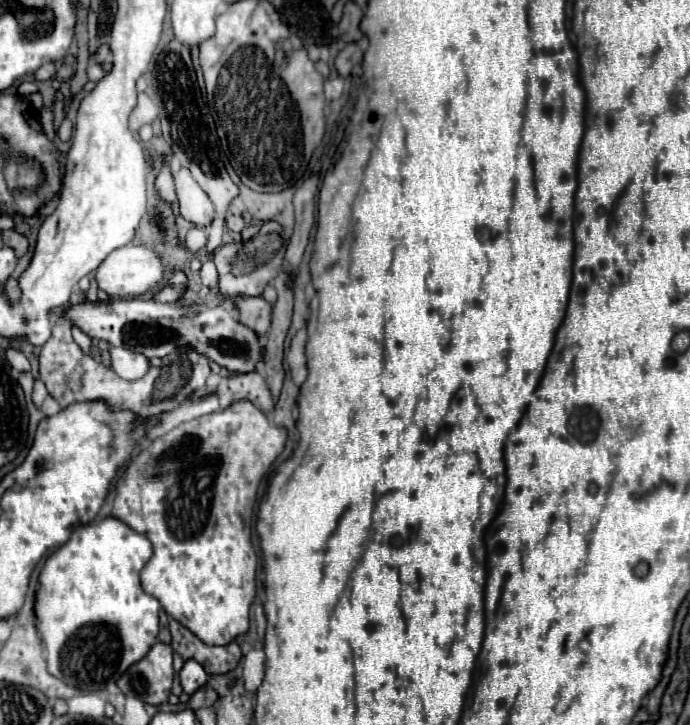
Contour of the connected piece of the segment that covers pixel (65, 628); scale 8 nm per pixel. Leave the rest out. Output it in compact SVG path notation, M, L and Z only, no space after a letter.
M112 516L76 528L72 538L50 554L38 576L40 588L36 590L34 612L40 638L46 646L46 666L54 678L78 690L102 690L108 682L116 682L156 644L160 604L140 586L140 570L150 556L152 544L148 538Z

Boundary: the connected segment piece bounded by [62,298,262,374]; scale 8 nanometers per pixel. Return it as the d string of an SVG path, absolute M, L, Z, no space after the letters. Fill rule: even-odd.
M80 300L76 304L70 304L64 312L64 318L70 320L72 326L76 326L78 330L82 330L84 334L88 334L90 338L96 340L106 340L112 346L122 346L126 350L132 352L140 352L148 358L152 356L168 356L174 348L190 348L196 350L198 354L204 354L208 360L220 364L222 368L236 372L236 374L244 374L248 370L256 368L256 360L262 356L262 348L258 344L258 338L252 330L248 330L246 326L240 326L240 322L236 322L236 312L232 308L226 306L172 306L172 304L160 304L160 302L152 302L152 300L98 300L98 302L90 302Z

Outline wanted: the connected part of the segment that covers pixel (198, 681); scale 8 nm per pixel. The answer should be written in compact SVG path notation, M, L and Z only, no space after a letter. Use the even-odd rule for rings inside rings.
M186 660L182 670L180 670L180 682L186 694L194 694L200 686L204 686L208 680L208 674L204 672L204 668L198 662Z

